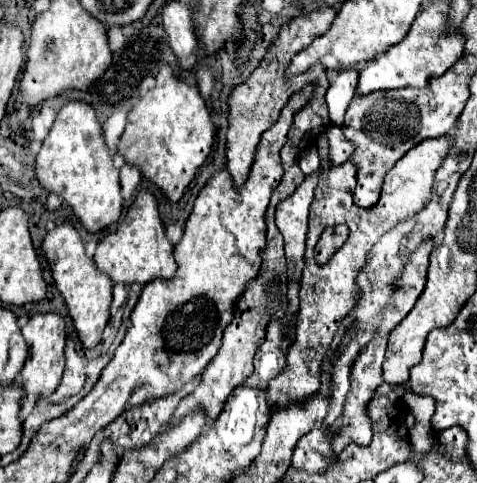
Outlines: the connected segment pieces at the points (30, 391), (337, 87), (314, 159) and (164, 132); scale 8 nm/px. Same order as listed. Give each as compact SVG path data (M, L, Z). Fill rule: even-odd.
M56 313L32 315L30 321L22 327L24 341L28 343L28 349L30 349L26 367L20 373L20 385L24 389L24 399L28 395L34 395L38 399L50 397L54 393L54 389L58 387L58 383L62 379L62 371L64 371L64 345L66 345L64 327L66 327L64 317L60 317Z
M342 69L336 79L330 83L326 91L326 101L330 109L330 121L338 123L344 121L344 113L356 93L358 85L358 71L356 69Z
M314 146L300 155L300 169L304 175L316 173L318 167L320 167L320 155L317 147Z
M164 65L156 75L156 87L148 91L128 113L128 125L120 137L118 155L124 159L124 163L138 167L140 173L148 181L152 181L170 203L176 203L184 195L184 189L190 185L190 181L194 179L196 169L210 155L212 143L214 143L214 123L198 87L190 87L182 77L176 77L168 65Z

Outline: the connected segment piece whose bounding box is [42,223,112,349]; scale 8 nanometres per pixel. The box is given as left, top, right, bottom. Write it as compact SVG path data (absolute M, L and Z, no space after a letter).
M60 223L50 231L42 243L42 253L52 269L52 279L58 291L64 297L64 305L68 309L68 315L74 323L74 329L78 333L78 339L82 341L84 349L92 349L100 343L102 331L108 323L108 307L112 301L112 281L102 275L92 259L84 253L84 243L78 235L78 231L70 223Z

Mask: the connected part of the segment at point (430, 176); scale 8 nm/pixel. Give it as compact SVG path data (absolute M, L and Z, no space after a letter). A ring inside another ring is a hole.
M438 137L438 139L426 139L418 143L414 149L410 149L386 173L380 201L370 209L362 209L352 201L352 193L356 187L356 165L352 165L350 161L332 167L326 175L326 181L320 177L316 185L314 201L310 205L310 221L308 221L308 237L306 237L306 267L300 283L300 311L296 317L296 337L288 347L284 371L268 383L268 399L272 401L272 409L276 409L276 405L288 405L288 401L304 401L304 397L312 397L312 393L320 389L320 365L326 357L326 351L336 331L342 325L342 319L352 311L354 295L356 295L356 275L366 261L366 253L388 229L404 221L404 217L418 213L422 205L428 203L430 189L434 183L434 173L450 147L452 147L450 137ZM338 223L346 223L350 227L350 237L344 243L344 247L332 255L328 265L318 267L318 263L314 261L314 245L326 227Z

